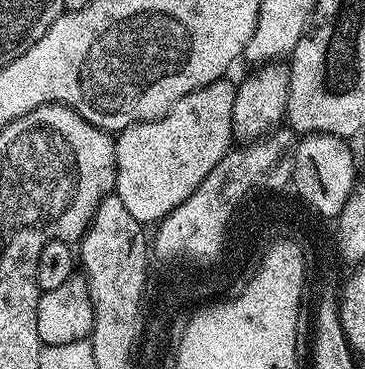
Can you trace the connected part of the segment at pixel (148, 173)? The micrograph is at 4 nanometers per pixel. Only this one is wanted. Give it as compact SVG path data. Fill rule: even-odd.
M224 77L198 87L193 93L181 97L165 117L148 123L134 123L118 132L114 194L125 201L125 209L129 209L139 223L158 224L170 211L177 209L181 201L191 196L193 189L209 177L209 169L227 154L233 143L231 122L236 89L236 84L229 80Z

